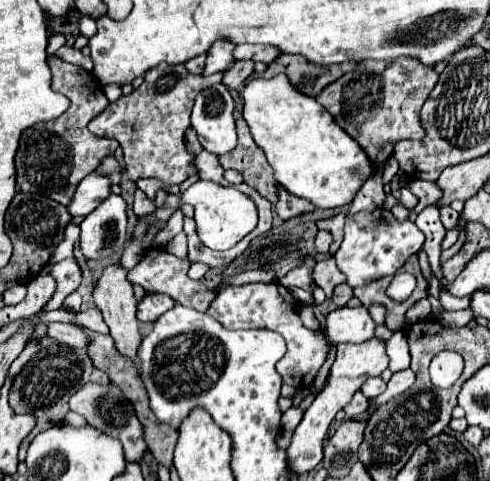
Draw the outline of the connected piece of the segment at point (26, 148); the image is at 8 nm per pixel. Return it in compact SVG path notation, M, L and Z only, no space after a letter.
M56 55L48 57L52 69L52 89L70 99L70 107L52 121L36 123L22 131L20 147L16 153L16 183L22 191L50 197L62 205L68 205L76 185L90 175L104 157L114 155L118 143L114 139L96 137L88 131L88 123L108 107L108 99L102 93L100 83L82 67L66 63Z

